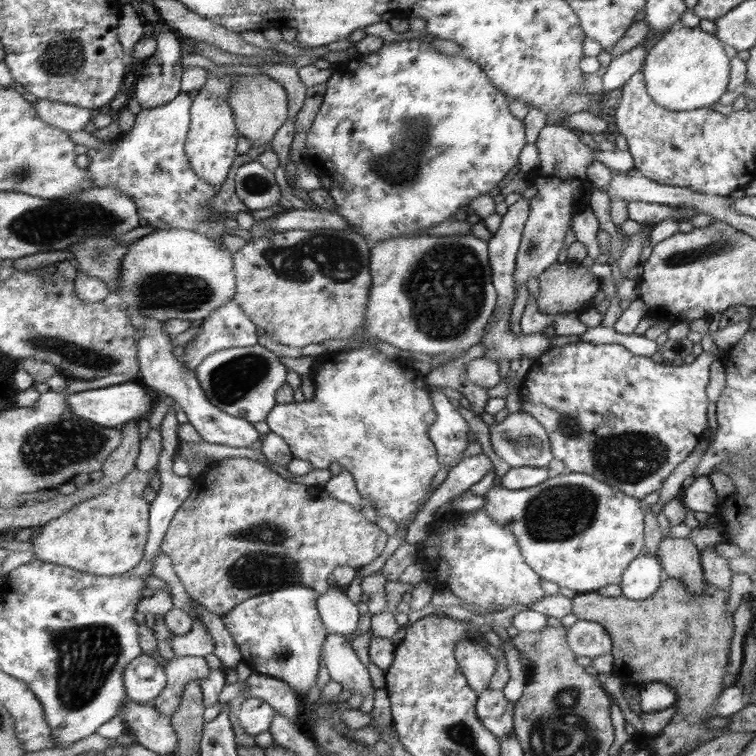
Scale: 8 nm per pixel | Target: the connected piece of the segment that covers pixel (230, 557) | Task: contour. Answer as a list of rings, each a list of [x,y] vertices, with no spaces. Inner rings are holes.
[[[226,458],[212,462],[203,476],[194,480],[188,498],[174,512],[159,550],[171,559],[172,570],[189,599],[221,616],[249,598],[286,587],[305,586],[321,595],[335,566],[365,567],[381,554],[387,537],[350,503],[331,498],[321,487],[291,482],[248,458]]]

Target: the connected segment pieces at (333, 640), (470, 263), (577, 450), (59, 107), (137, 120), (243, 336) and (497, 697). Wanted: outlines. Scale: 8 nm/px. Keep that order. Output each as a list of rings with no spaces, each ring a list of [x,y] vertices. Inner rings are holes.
[[[334,633],[327,634],[321,658],[331,680],[338,682],[342,690],[349,690],[352,695],[361,694],[365,698],[372,688],[371,680],[346,638]]]
[[[470,234],[459,236],[413,236],[391,238],[370,247],[370,296],[366,304],[365,337],[375,336],[410,354],[441,354],[450,350],[466,351],[479,342],[486,322],[497,304],[486,242]]]
[[[577,341],[561,346],[549,347],[543,354],[532,359],[530,370],[519,384],[517,390],[520,400],[519,410],[530,414],[545,429],[545,432],[548,434],[552,458],[561,460],[566,472],[592,475],[596,479],[600,479],[604,483],[608,483],[612,487],[616,487],[627,495],[631,495],[633,498],[641,501],[647,494],[651,494],[651,492],[661,488],[663,481],[671,474],[671,471],[694,452],[701,432],[708,428],[707,420],[705,420],[705,410],[707,410],[705,384],[707,384],[707,376],[709,376],[709,364],[715,362],[716,359],[715,353],[708,353],[702,350],[690,364],[663,366],[663,364],[655,364],[653,360],[649,360],[649,357],[631,354],[620,344],[591,344],[589,342]]]
[[[37,99],[32,104],[43,123],[57,127],[58,130],[65,131],[67,134],[81,132],[83,126],[91,120],[92,110],[89,109],[41,99]]]
[[[179,94],[174,101],[157,108],[143,108],[134,116],[129,132],[120,133],[103,150],[88,149],[87,172],[94,186],[114,186],[131,199],[146,226],[157,230],[182,229],[197,231],[215,244],[224,247],[219,237],[225,230],[224,224],[209,220],[216,212],[204,204],[215,196],[215,190],[191,170],[186,158],[186,135],[190,129],[190,108],[193,94]]]
[[[232,299],[225,302],[223,306],[213,310],[207,318],[200,321],[199,331],[195,337],[184,344],[182,357],[179,358],[187,368],[187,371],[195,373],[202,360],[214,353],[216,350],[225,350],[233,347],[249,347],[257,344],[257,332],[254,322],[236,305]]]
[[[487,688],[478,695],[477,716],[497,739],[505,738],[513,732],[513,706],[503,697],[501,690]]]

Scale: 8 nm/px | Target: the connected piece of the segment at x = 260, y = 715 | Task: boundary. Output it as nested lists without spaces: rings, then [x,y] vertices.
[[[249,697],[244,699],[239,706],[237,722],[245,734],[254,737],[259,732],[268,730],[273,714],[274,711],[269,704],[265,704],[263,700],[258,698]]]

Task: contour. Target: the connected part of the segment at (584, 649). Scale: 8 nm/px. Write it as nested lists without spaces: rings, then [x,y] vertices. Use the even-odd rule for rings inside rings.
[[[577,620],[565,632],[565,642],[575,657],[611,654],[611,639],[600,624]]]

